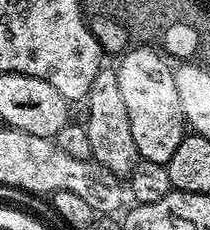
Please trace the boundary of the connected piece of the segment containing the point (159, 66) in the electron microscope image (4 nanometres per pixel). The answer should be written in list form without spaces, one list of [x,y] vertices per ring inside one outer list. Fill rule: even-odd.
[[[150,47],[130,48],[118,61],[119,65],[115,69],[117,87],[121,87],[125,111],[129,111],[129,127],[133,131],[133,140],[137,143],[140,158],[167,165],[185,135],[181,100],[174,83],[172,66],[167,66],[168,58],[162,52]]]

